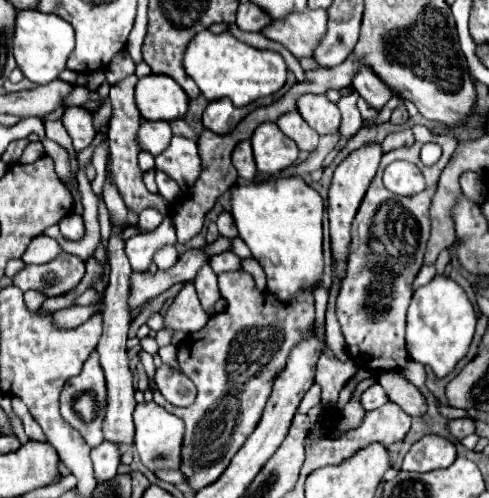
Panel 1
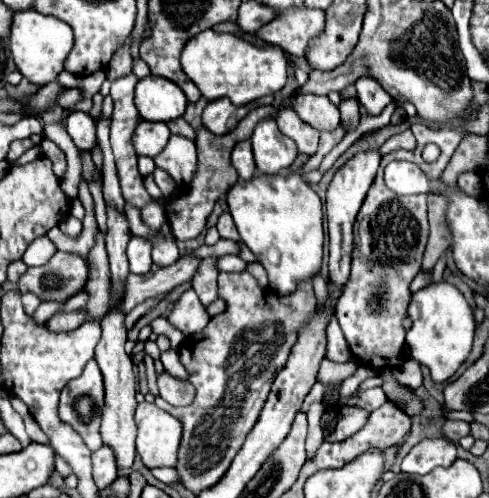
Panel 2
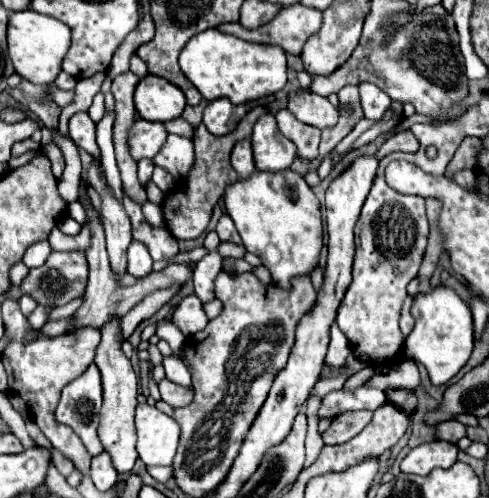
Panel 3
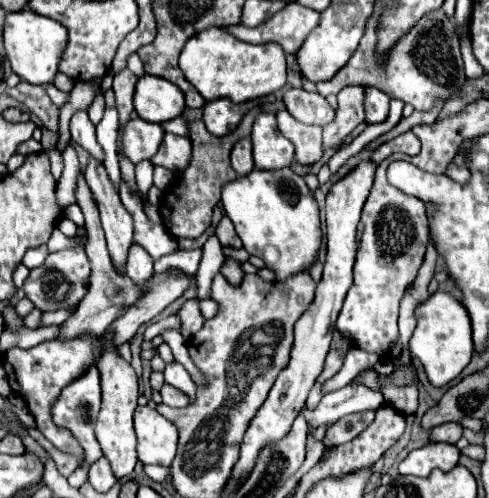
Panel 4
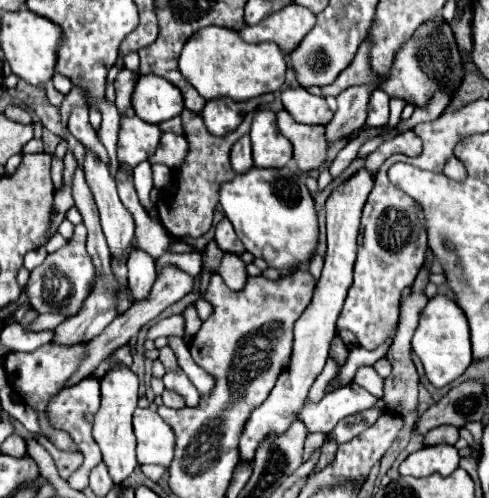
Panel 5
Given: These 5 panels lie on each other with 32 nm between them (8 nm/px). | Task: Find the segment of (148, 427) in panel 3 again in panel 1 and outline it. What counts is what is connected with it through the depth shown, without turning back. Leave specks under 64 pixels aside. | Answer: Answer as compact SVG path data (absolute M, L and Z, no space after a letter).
M142 402L134 410L134 424L136 424L136 450L140 454L142 464L152 472L162 470L162 468L178 470L180 448L182 448L182 438L184 438L184 422L178 416L166 412L156 402Z

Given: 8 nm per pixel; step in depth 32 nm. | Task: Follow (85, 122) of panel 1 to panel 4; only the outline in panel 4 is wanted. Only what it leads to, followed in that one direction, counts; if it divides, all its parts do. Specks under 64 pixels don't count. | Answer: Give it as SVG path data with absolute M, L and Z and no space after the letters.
M76 110L70 118L70 134L72 138L82 144L96 160L104 162L104 150L100 148L98 140L96 140L96 128L88 118L86 110Z

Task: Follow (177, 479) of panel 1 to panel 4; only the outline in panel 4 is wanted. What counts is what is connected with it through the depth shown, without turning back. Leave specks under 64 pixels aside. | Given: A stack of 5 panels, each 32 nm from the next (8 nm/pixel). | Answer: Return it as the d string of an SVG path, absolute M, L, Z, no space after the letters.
M145 465L144 472L146 472L146 476L148 476L150 480L162 482L170 470L168 470L168 468L162 468L160 465Z

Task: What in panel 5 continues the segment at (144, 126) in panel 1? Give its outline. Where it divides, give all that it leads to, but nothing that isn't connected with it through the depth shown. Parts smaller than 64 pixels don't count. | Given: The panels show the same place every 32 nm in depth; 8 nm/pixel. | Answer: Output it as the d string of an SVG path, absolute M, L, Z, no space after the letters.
M138 116L120 118L120 132L118 132L118 166L138 166L140 162L148 160L154 154L160 142L160 128L156 124L148 124Z

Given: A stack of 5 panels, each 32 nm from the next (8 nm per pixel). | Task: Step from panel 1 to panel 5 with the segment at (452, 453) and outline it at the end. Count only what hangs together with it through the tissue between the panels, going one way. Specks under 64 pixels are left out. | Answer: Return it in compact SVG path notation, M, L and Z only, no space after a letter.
M430 446L430 448L422 448L414 454L410 454L402 464L400 464L400 474L402 476L416 476L416 478L424 478L424 476L432 476L432 474L440 474L440 476L450 476L456 468L458 468L458 450L454 446Z

